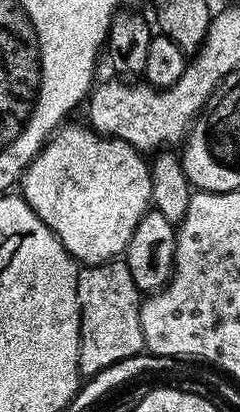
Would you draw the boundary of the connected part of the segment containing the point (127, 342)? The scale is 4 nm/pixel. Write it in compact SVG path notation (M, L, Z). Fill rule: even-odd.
M115 258L113 260L105 260L102 264L88 264L79 267L78 270L78 309L80 310L80 342L78 343L78 375L82 378L89 378L100 374L104 370L108 370L108 366L116 366L116 362L124 362L133 356L143 355L146 343L144 342L144 334L140 330L140 306L142 300L136 282L132 282L132 270L128 270L125 259Z

